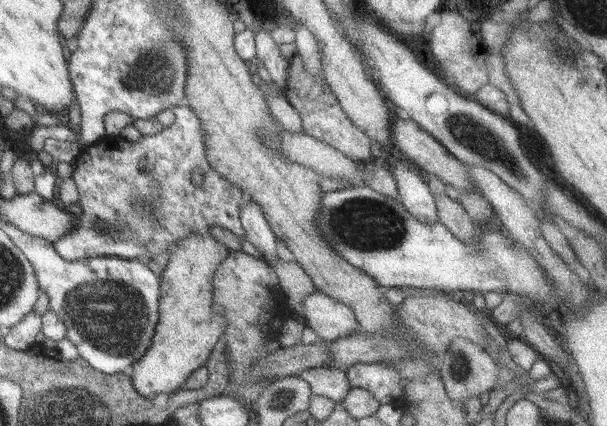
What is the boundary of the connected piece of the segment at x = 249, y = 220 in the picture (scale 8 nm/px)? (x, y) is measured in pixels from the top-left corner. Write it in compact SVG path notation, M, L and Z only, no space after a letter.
M247 199L239 211L239 219L246 233L244 238L257 250L273 259L277 259L278 256L282 259L287 257L283 247L277 245L278 236L271 229L265 213L261 211L261 207L255 201Z

